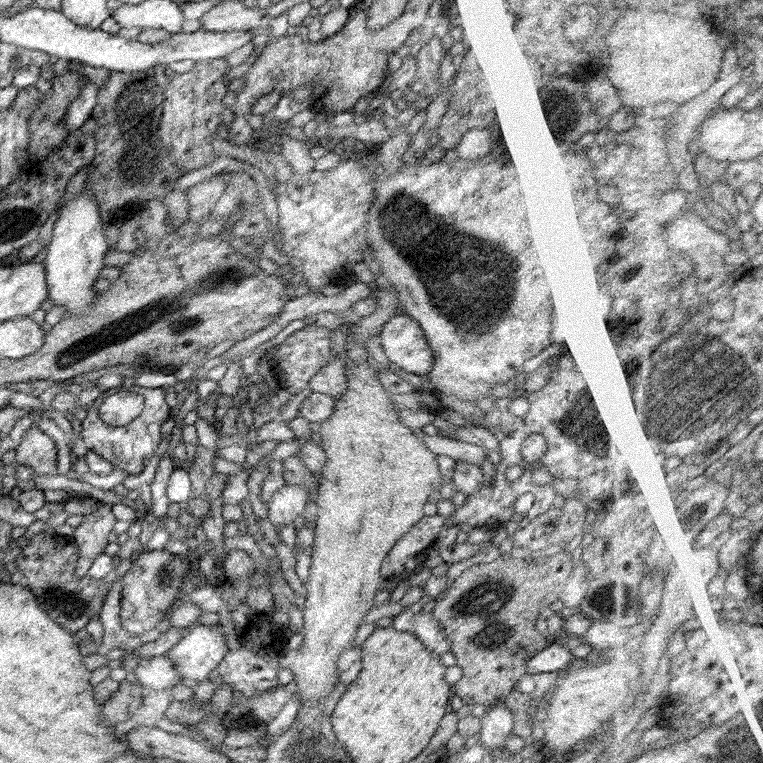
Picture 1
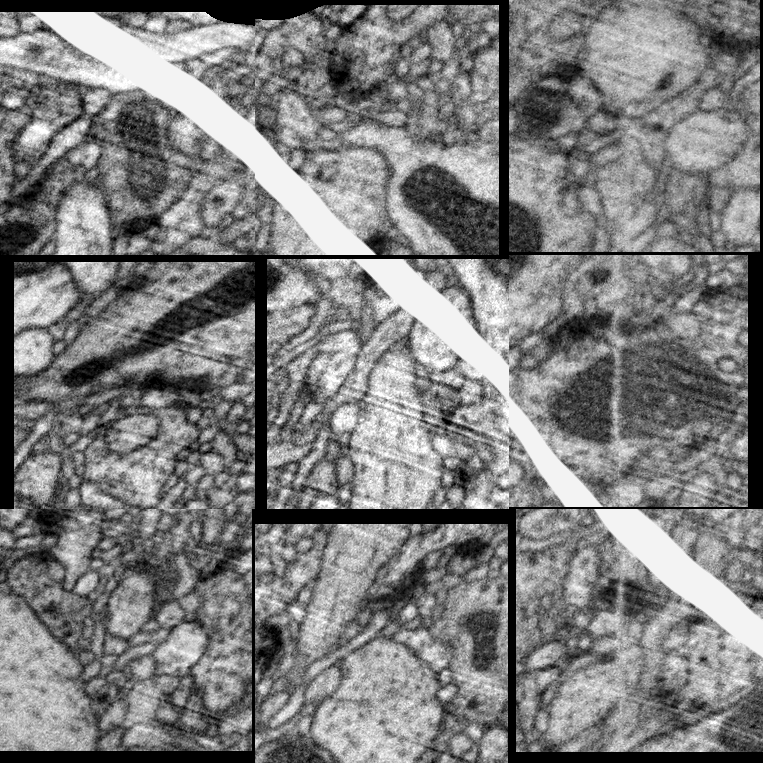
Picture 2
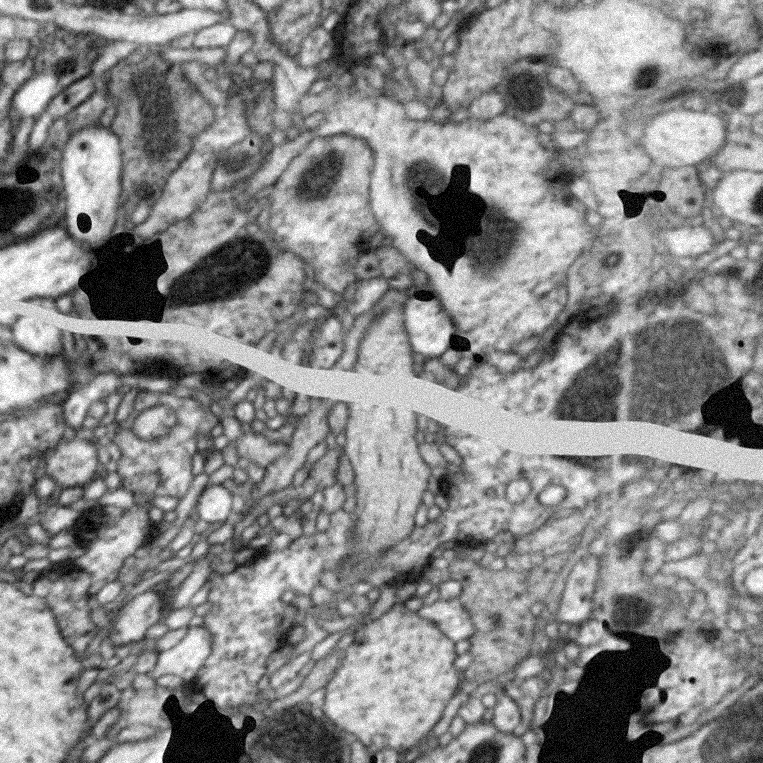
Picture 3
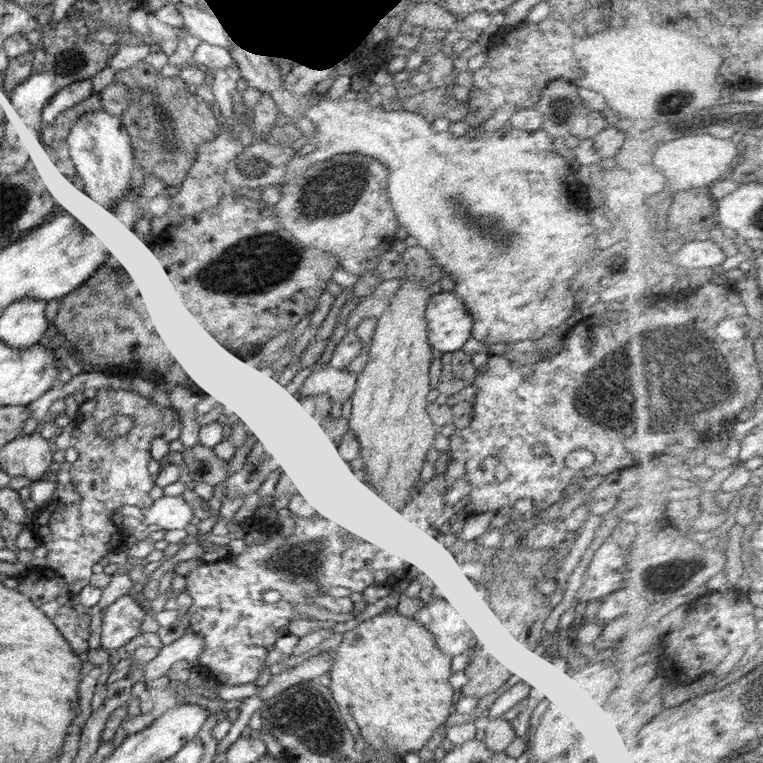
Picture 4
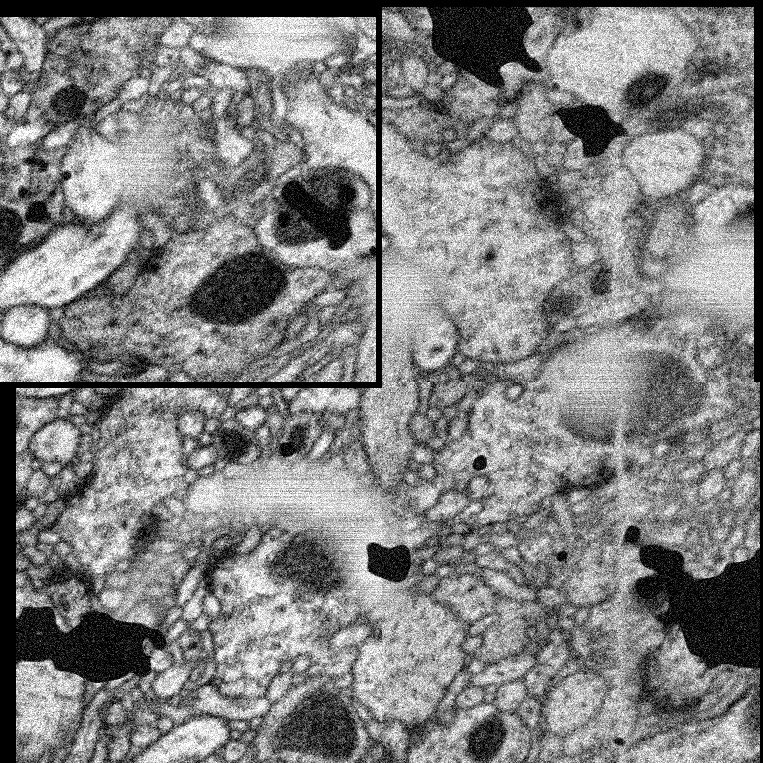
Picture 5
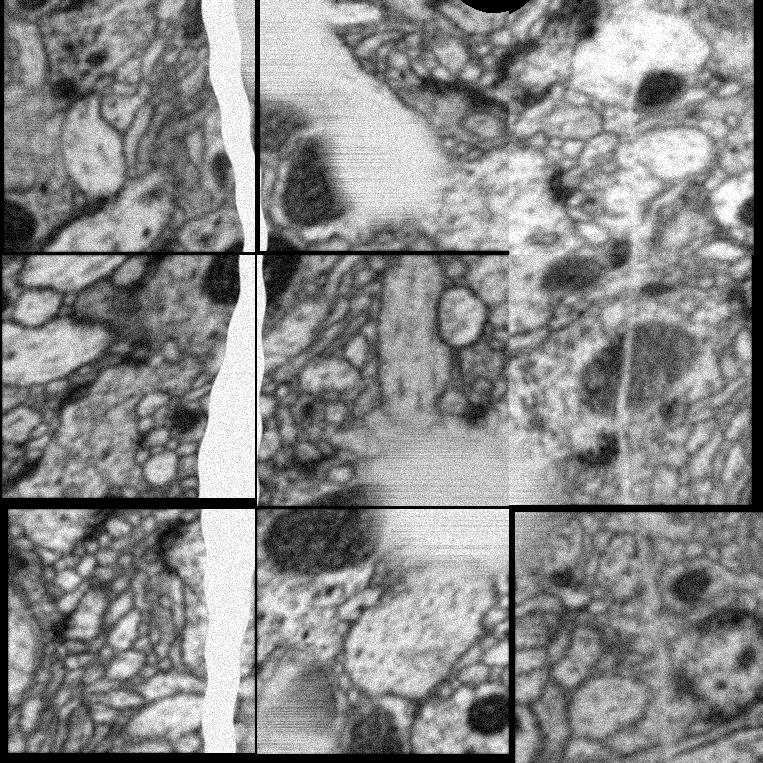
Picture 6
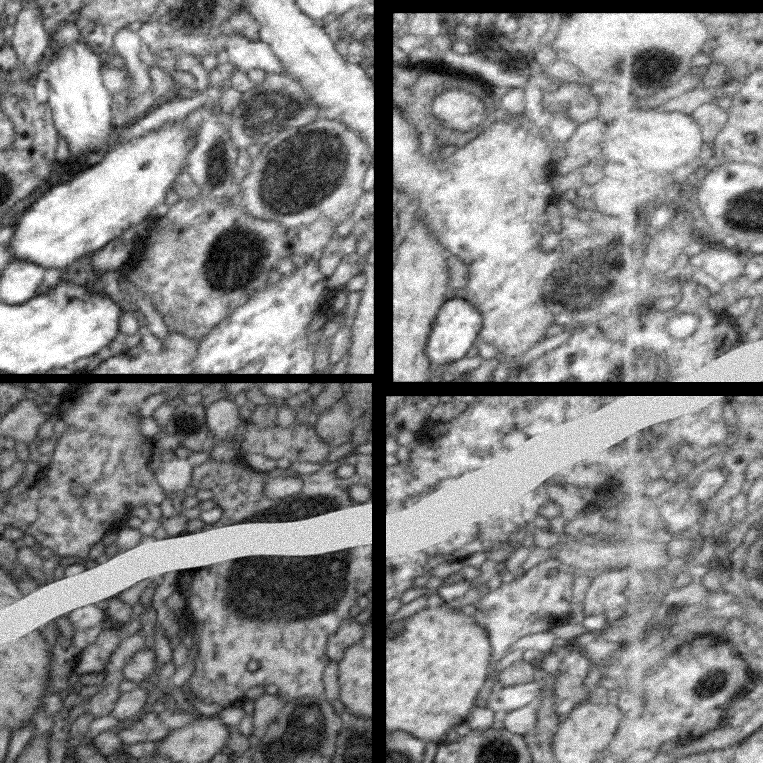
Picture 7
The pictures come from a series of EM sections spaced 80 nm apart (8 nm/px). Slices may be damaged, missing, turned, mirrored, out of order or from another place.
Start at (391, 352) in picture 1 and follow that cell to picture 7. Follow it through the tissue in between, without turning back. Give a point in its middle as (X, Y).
(455, 330)

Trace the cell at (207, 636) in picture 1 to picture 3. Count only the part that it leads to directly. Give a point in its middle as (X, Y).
(184, 659)

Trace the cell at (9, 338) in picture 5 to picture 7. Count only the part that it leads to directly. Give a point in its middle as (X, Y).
(22, 281)

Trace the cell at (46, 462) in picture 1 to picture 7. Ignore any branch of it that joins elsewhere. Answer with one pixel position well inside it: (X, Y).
(22, 423)

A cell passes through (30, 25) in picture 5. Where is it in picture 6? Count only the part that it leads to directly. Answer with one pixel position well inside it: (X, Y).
(32, 61)

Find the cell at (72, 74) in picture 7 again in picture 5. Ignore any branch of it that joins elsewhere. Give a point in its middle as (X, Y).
(89, 161)

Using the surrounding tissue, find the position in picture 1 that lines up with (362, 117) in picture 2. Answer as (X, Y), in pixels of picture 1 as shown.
(342, 132)

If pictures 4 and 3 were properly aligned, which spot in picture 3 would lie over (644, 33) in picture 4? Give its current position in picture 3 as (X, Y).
(612, 0)

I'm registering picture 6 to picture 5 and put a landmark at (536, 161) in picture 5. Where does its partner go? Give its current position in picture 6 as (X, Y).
(555, 158)

